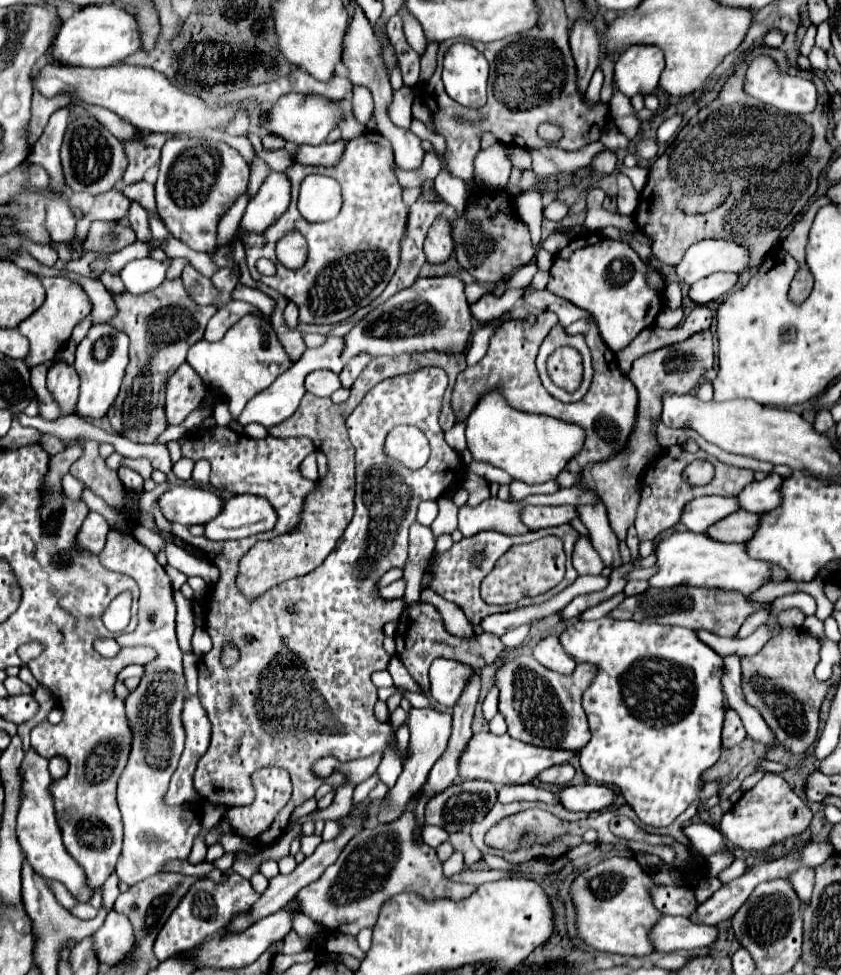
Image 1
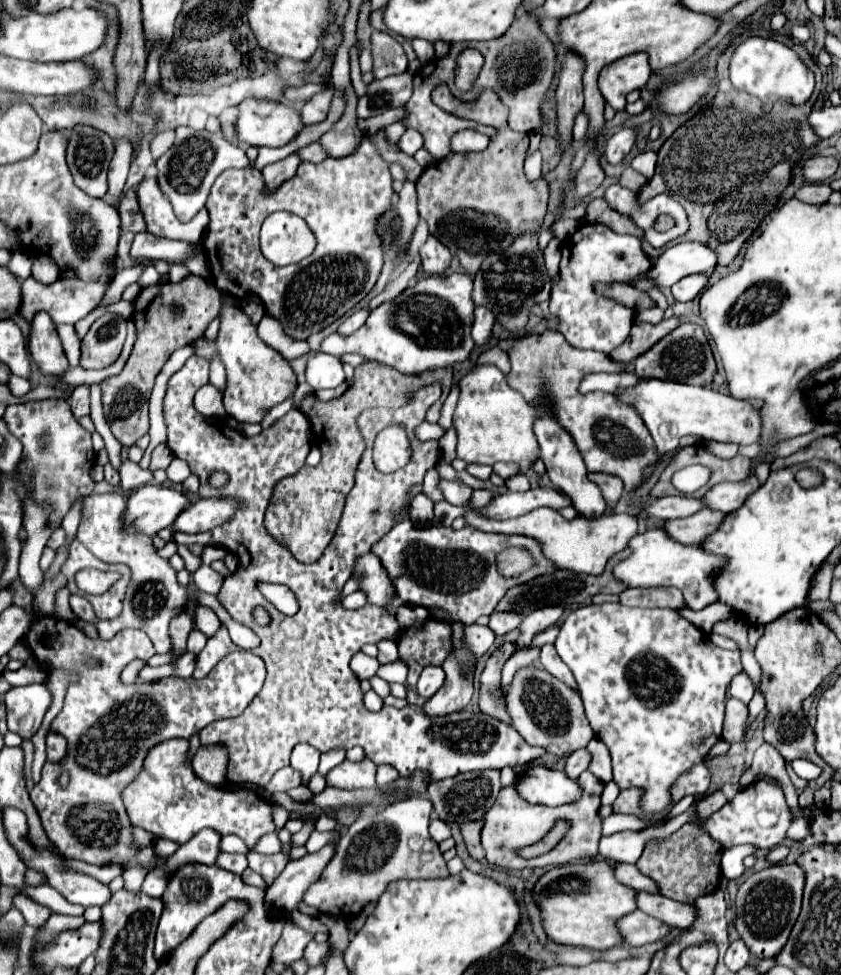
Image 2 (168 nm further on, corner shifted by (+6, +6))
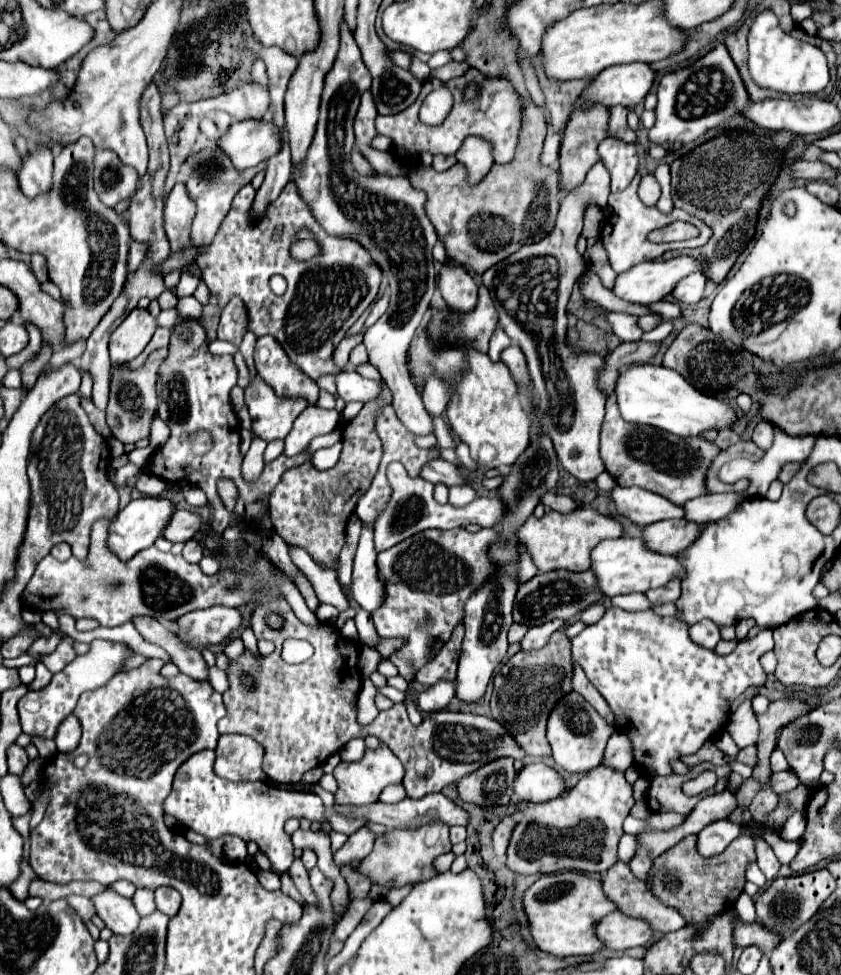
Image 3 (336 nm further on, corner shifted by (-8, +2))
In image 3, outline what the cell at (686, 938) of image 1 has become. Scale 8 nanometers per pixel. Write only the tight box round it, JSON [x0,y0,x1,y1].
[596,911,656,951]

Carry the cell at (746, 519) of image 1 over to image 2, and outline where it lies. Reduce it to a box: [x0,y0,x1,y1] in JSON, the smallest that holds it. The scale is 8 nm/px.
[664,509,724,545]

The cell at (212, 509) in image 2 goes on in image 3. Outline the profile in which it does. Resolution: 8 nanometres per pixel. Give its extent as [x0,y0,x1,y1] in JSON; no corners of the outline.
[162,511,202,541]

